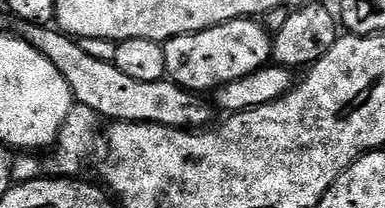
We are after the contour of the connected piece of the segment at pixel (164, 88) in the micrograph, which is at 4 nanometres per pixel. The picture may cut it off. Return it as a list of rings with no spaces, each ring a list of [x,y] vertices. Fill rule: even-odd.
[[[24,24],[18,28],[18,36],[37,47],[37,51],[41,51],[41,55],[45,55],[45,59],[49,59],[49,63],[53,63],[61,75],[65,75],[72,98],[108,122],[132,121],[138,125],[164,125],[174,129],[203,131],[216,120],[217,110],[210,100],[192,93],[190,89],[182,89],[170,79],[140,83],[138,79],[129,79],[129,75],[125,75],[125,71],[121,71],[114,63],[92,59],[86,51],[81,51],[76,38],[68,37],[58,28]]]

